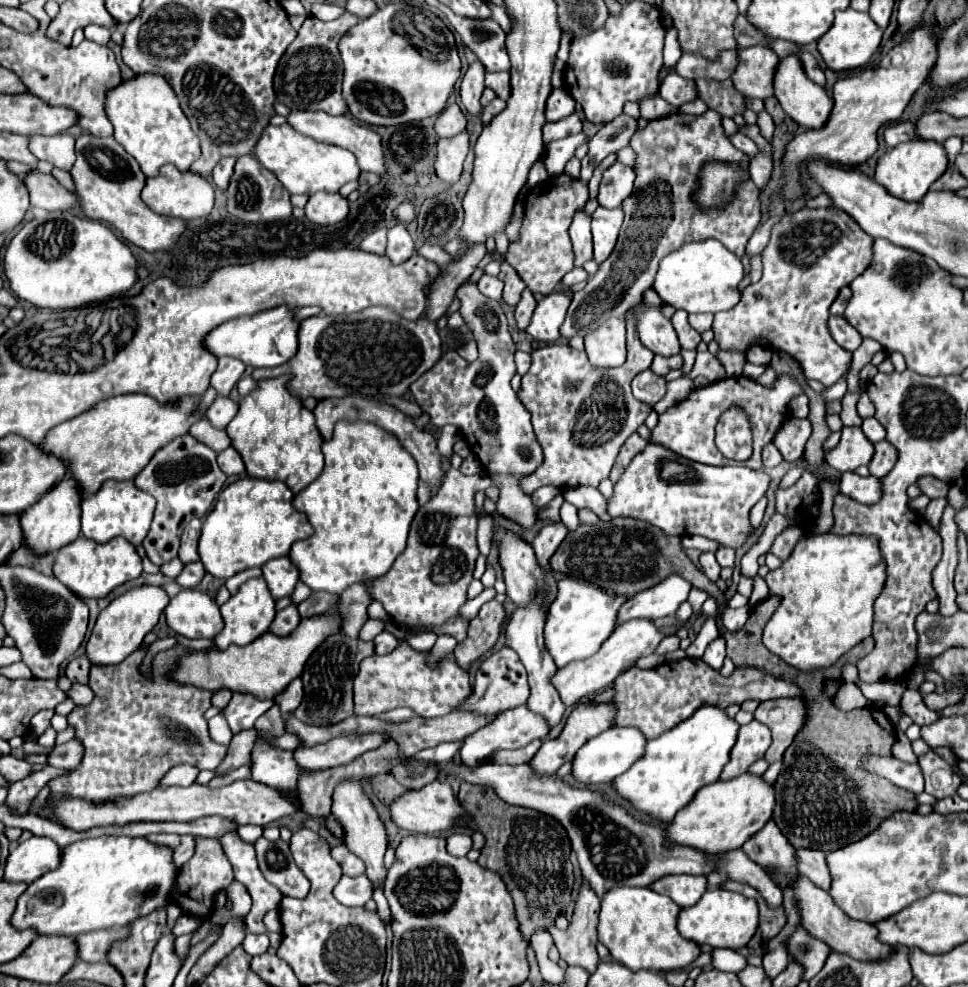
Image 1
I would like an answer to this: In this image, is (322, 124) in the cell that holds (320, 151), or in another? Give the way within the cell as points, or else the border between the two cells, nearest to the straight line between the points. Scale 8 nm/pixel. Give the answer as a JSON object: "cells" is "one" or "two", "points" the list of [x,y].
{"cells":"two","points":[[287,123],[293,126],[295,130],[315,138],[315,140],[346,148],[355,155],[357,164],[362,171]]}

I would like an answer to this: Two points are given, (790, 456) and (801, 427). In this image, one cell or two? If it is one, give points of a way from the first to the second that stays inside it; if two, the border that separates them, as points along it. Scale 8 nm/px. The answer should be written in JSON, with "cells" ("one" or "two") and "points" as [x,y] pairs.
{"cells":"one","points":[[799,442]]}

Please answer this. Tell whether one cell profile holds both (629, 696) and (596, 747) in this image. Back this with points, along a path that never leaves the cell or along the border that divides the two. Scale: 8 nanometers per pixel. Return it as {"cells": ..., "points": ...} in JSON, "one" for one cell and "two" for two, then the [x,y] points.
{"cells":"two","points":[[612,727],[631,727],[640,729],[642,735],[646,737],[648,741]]}

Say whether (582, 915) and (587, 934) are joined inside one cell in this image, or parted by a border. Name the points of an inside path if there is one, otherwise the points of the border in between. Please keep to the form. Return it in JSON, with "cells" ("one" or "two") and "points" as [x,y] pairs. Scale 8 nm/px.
{"cells":"one","points":[[582,925]]}

